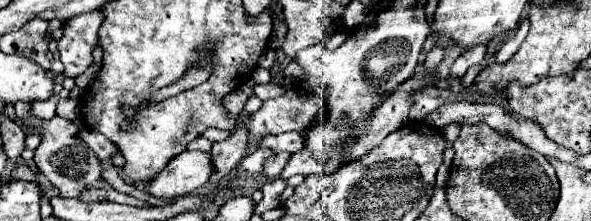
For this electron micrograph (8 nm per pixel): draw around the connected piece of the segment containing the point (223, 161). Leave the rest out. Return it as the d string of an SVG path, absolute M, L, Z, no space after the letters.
M244 122L240 124L240 128L226 138L224 142L214 142L210 156L212 156L212 164L214 164L214 172L210 176L210 184L220 182L230 170L236 168L236 164L244 158L246 154L246 144L248 144L248 132Z

